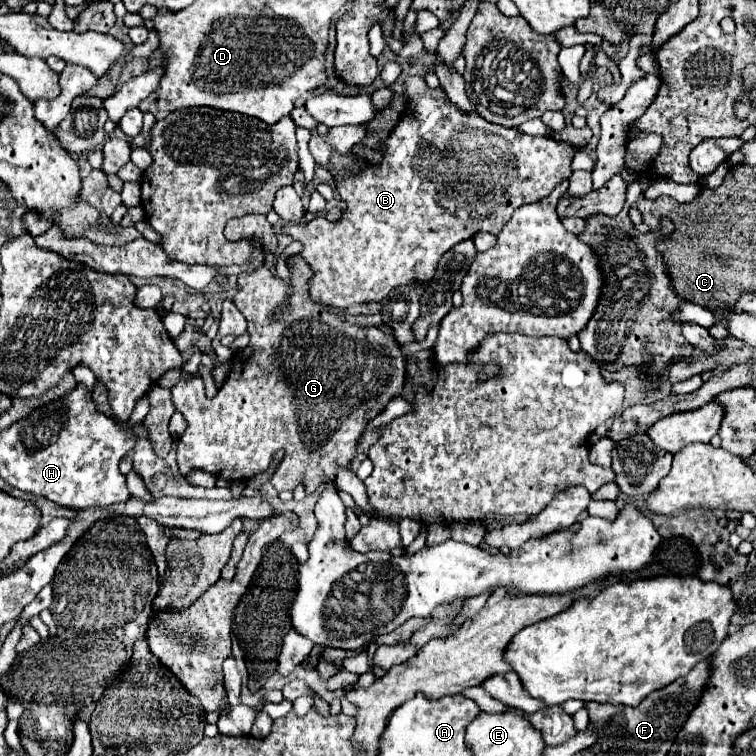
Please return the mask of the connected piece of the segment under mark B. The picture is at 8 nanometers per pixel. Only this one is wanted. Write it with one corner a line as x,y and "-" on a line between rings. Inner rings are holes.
407,77
405,89
409,111
385,139
383,163
377,167
369,165
359,175
337,183
337,193
347,203
341,221
327,223
325,217
317,217
309,223
283,227
283,233
305,245
299,255
315,271
309,281
311,297
337,309
347,309
353,303
381,301
395,287
413,281
427,283
445,251
481,231
499,235
517,207
547,197
573,173
571,159
577,151
575,147
549,137
523,135
517,129
493,125
479,115
465,115
447,99
441,87
429,89
421,77

